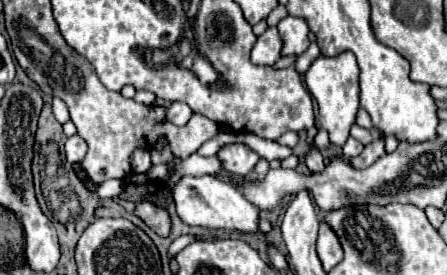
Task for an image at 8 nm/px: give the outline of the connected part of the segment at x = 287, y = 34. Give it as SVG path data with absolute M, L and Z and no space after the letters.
M287 16L279 22L279 36L283 40L281 56L301 56L309 48L309 26L305 24L303 18L297 16Z

